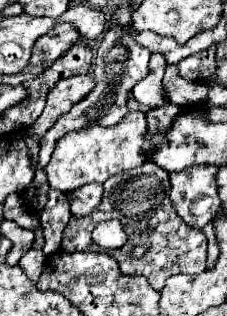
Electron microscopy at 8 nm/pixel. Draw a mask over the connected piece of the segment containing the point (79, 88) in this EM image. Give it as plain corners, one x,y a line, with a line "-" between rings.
76,75
62,79
50,93
46,101
46,109
42,115
34,121
32,129
26,135
26,147
30,151
32,159
32,169
38,169
38,151
40,151
40,141
46,135
46,131
62,117
68,113
78,101
82,101
90,91
94,89
94,79
90,75

